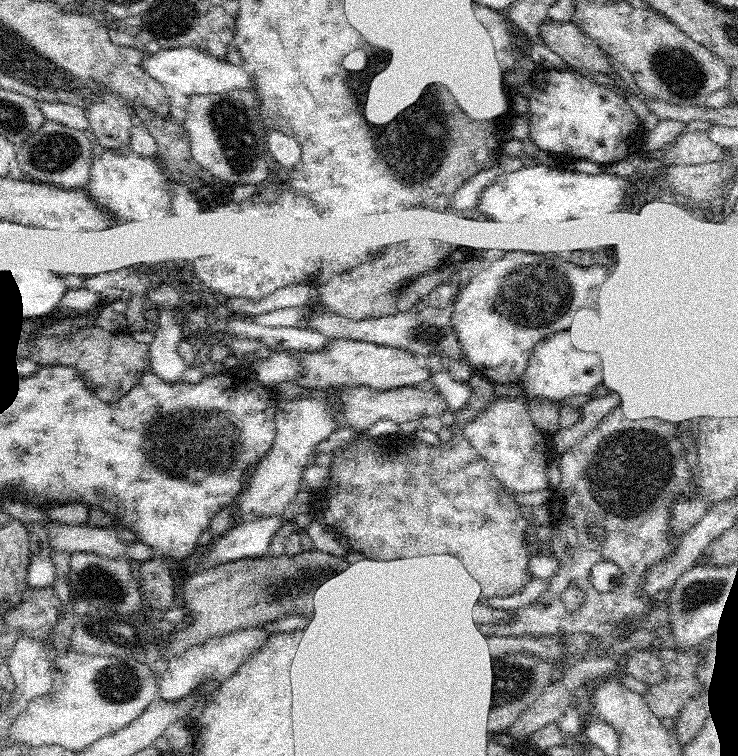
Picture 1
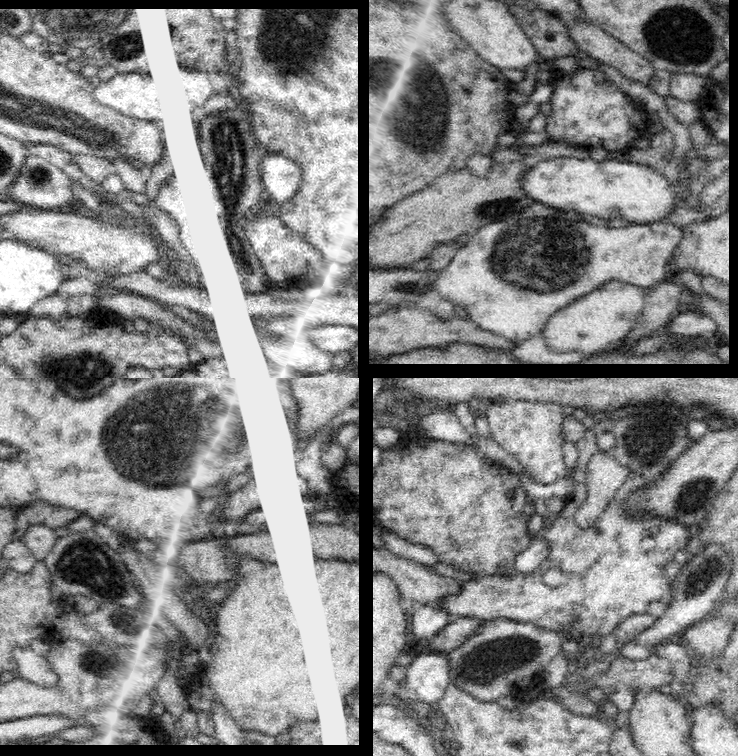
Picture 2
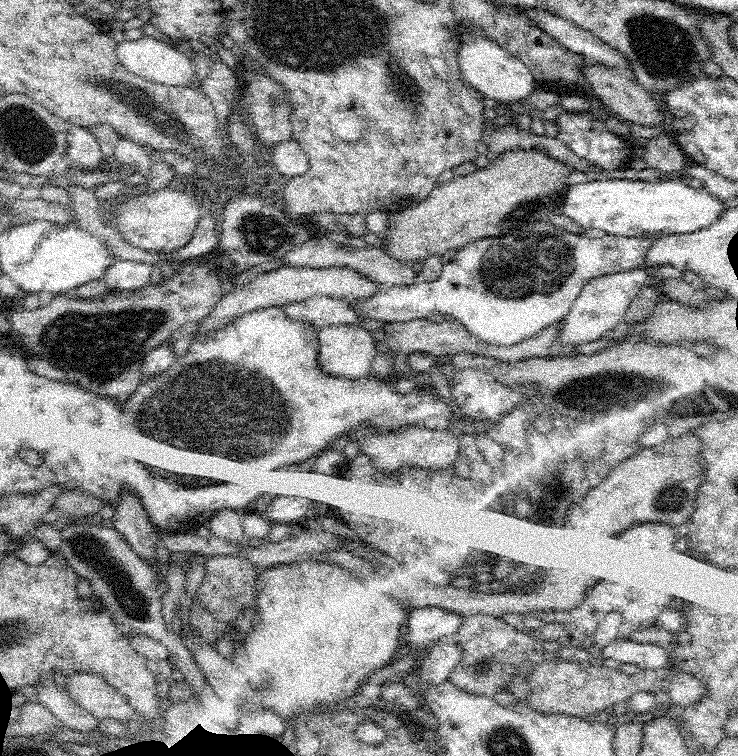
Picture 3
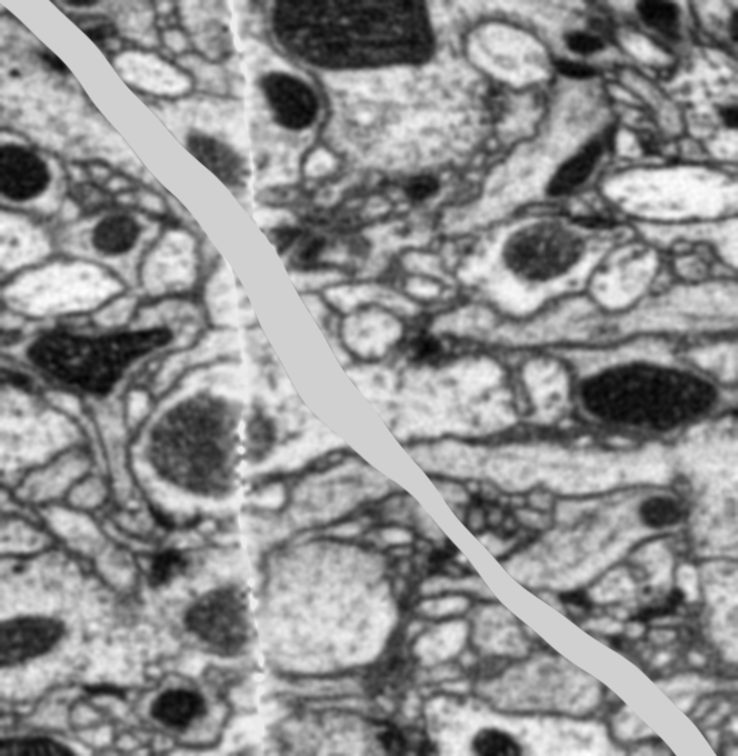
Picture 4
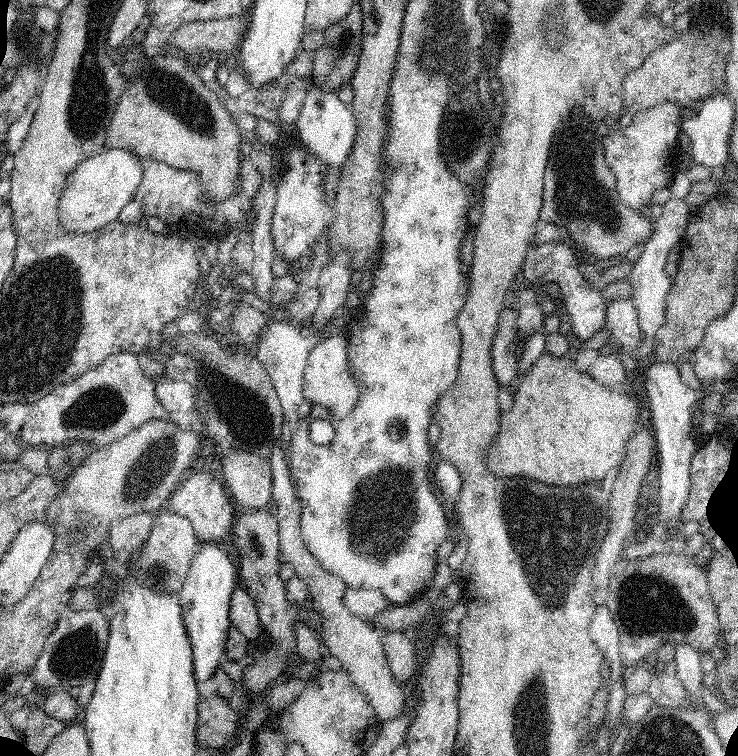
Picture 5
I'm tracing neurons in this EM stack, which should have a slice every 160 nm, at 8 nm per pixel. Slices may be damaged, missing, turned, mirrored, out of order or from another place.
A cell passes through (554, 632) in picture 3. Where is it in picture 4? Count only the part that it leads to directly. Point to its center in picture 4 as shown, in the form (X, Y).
(654, 596)

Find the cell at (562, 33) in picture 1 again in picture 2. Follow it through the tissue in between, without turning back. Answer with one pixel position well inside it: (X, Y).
(598, 44)

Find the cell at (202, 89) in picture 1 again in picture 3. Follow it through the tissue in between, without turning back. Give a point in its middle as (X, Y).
(152, 59)

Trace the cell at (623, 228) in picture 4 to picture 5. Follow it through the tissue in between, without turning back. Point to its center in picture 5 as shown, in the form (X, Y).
(300, 213)

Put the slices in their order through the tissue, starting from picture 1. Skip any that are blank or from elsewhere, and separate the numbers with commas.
1, 2, 3, 4, 5

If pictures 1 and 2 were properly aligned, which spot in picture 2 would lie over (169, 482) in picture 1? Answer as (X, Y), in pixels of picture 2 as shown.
(140, 483)

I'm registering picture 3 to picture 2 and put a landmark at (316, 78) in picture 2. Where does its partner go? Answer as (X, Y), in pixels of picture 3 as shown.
(315, 63)

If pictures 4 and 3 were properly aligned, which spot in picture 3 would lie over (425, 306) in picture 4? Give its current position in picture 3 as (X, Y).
(412, 313)

